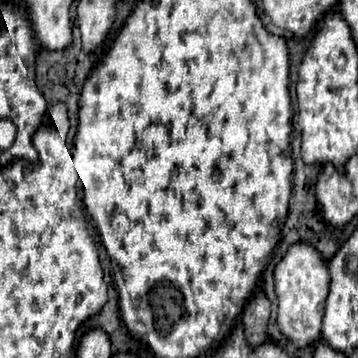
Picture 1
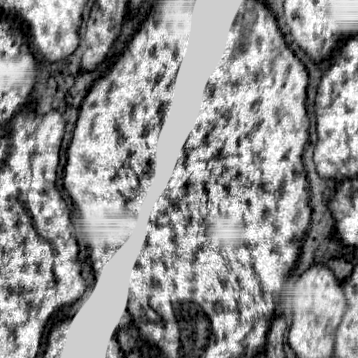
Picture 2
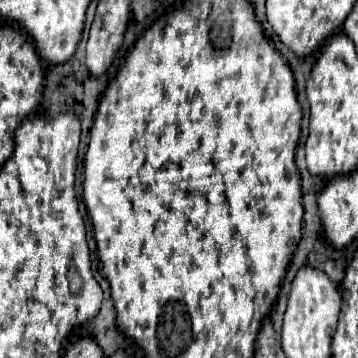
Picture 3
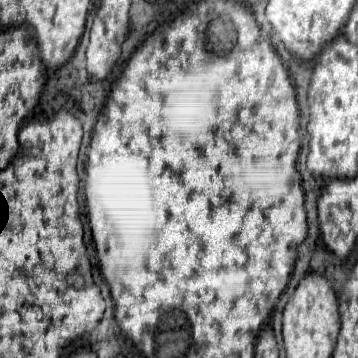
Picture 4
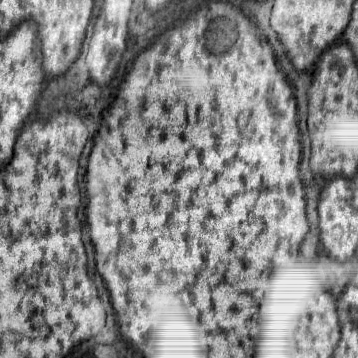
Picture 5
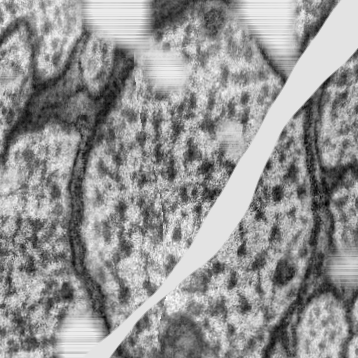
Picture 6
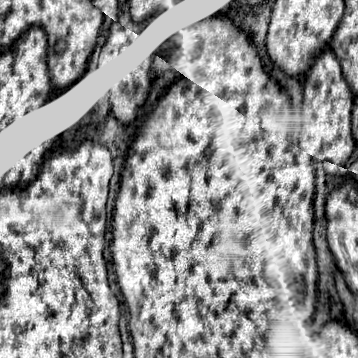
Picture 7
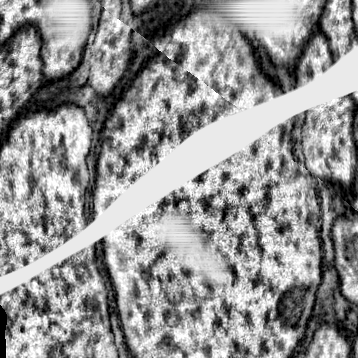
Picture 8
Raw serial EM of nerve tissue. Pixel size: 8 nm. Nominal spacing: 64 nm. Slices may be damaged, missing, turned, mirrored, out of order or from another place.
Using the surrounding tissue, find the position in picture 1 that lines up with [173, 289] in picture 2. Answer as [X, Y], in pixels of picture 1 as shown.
[154, 272]

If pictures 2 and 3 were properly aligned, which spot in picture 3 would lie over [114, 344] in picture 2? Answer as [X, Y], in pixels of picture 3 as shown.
[97, 338]

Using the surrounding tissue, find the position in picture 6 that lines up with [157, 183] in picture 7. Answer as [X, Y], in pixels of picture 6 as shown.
[127, 161]

